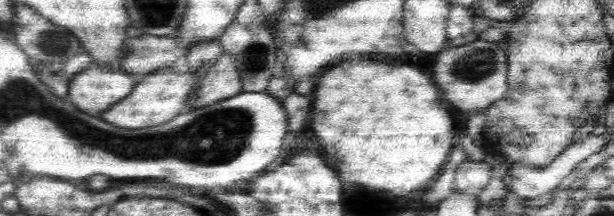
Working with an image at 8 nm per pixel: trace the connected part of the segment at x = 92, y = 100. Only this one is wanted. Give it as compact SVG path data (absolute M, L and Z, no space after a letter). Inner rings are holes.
M97 67L84 69L71 78L68 95L71 103L79 111L97 117L99 113L107 111L114 103L126 98L138 81L139 79L131 79L129 75L125 75L121 71L105 71L105 69L97 69Z

